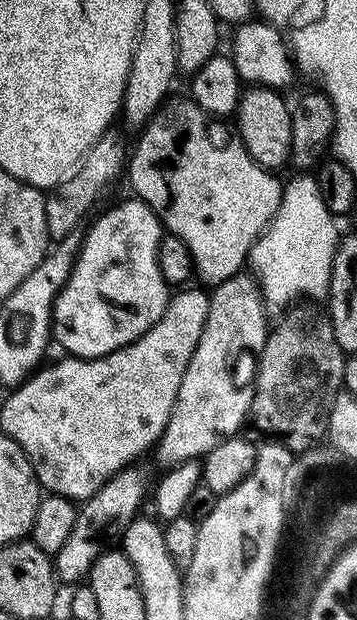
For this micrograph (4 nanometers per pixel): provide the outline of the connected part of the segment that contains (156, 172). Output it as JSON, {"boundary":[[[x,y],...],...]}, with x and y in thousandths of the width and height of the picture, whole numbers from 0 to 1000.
{"boundary":[[[518,160],[518,163],[465,161],[448,176],[420,190],[415,200],[403,203],[395,216],[406,216],[387,224],[384,235],[375,240],[370,235],[367,252],[356,260],[356,285],[361,279],[361,292],[373,297],[375,308],[384,310],[375,313],[426,334],[434,347],[448,353],[454,365],[482,381],[513,385],[513,392],[524,392],[524,405],[535,408],[549,452],[574,463],[594,463],[625,456],[636,450],[661,447],[667,440],[689,432],[703,398],[731,384],[734,376],[742,374],[742,368],[765,356],[770,340],[787,326],[787,306],[793,303],[790,294],[784,290],[776,294],[765,287],[773,284],[756,274],[737,271],[725,263],[714,263],[714,256],[686,242],[683,231],[678,231],[667,216],[644,203],[641,210],[630,200],[627,194],[588,185],[580,179],[569,179],[569,173],[557,173],[538,160]]]}

